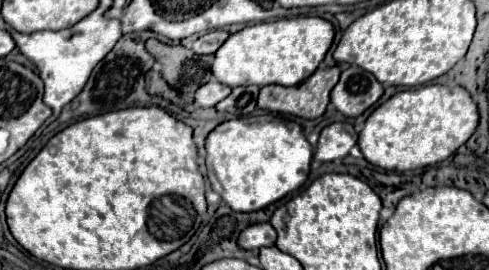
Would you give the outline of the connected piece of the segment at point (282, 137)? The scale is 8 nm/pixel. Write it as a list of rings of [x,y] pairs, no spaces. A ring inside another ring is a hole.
[[[280,115],[246,116],[224,121],[206,137],[206,177],[212,189],[234,211],[258,211],[296,191],[308,179],[312,145],[306,141],[302,127]]]

